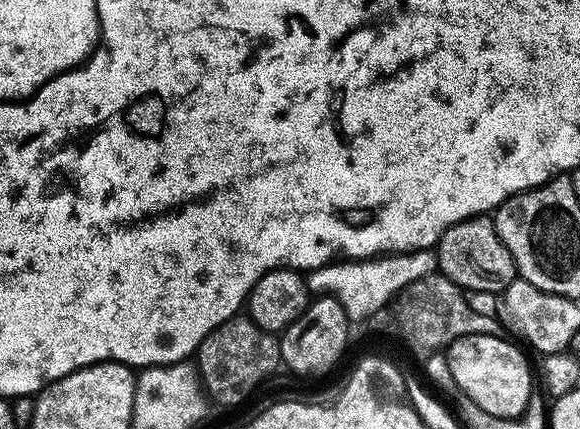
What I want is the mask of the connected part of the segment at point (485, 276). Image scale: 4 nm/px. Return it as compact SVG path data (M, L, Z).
M487 213L454 223L442 235L437 244L437 267L445 278L467 293L479 290L502 293L517 277L513 257L497 233L494 218Z

